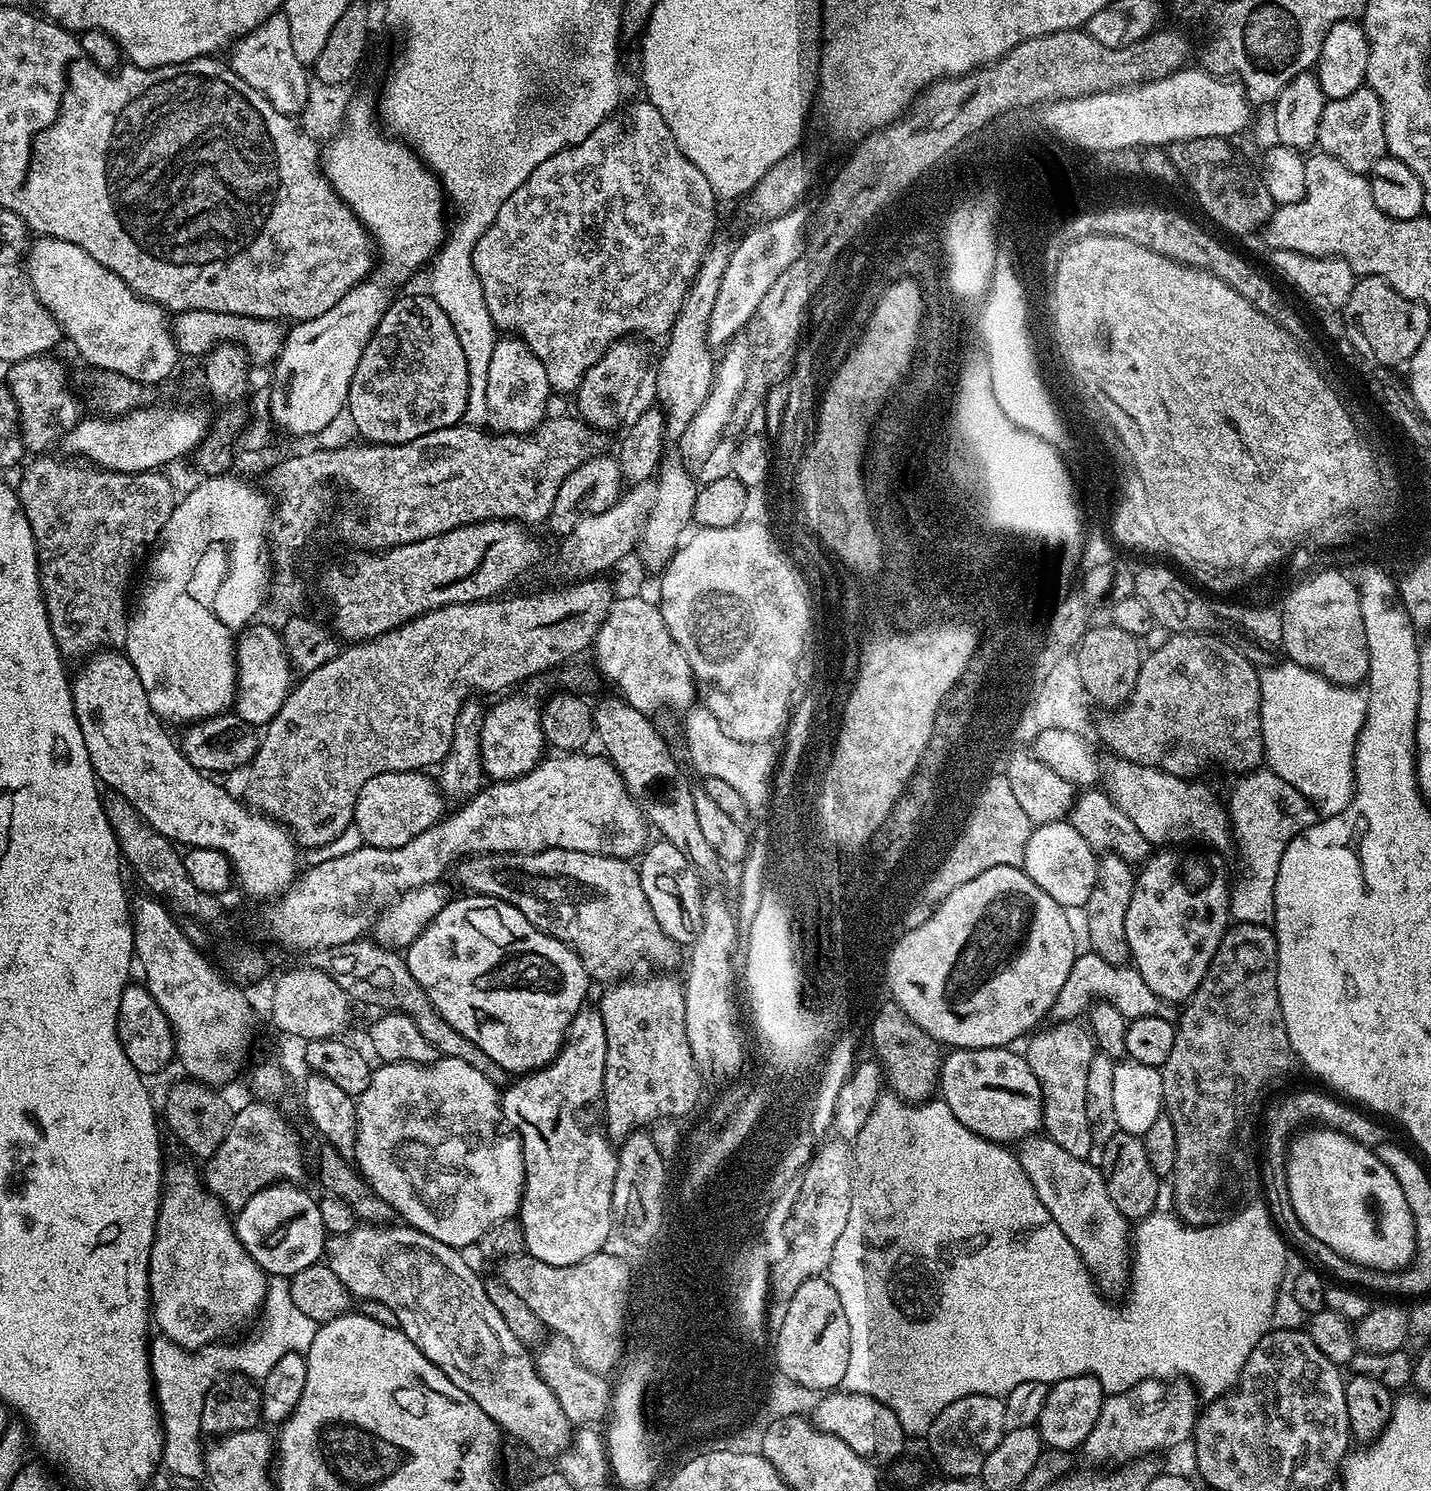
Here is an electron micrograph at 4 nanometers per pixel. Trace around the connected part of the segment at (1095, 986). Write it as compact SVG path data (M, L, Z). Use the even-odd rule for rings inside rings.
M1084 950L1076 957L1072 964L1070 974L1066 974L1066 982L1062 990L1058 990L1058 998L1052 1004L1051 1019L1056 1022L1072 1022L1083 1017L1091 1009L1092 1005L1101 999L1102 994L1110 998L1110 1002L1120 1011L1125 1020L1137 1020L1143 1016L1157 1016L1172 1020L1173 1005L1167 1000L1158 998L1150 986L1146 986L1142 974L1134 966L1117 966L1107 964L1103 958L1091 950ZM1081 1015L1081 1016L1080 1016Z

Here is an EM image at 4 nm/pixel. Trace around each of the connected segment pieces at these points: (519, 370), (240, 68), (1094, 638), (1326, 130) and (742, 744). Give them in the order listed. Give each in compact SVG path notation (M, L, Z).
M500 338L494 346L494 355L490 357L490 374L486 378L486 404L488 406L487 427L497 434L532 434L544 423L548 408L548 396L553 395L548 381L546 366L526 346L522 338Z
M283 14L268 17L254 31L240 37L235 41L231 52L230 66L238 74L238 78L242 78L242 82L250 82L250 86L261 92L274 106L274 110L293 118L301 115L310 99L310 72L300 61L298 54L294 54L294 45L290 42L290 22Z
M1104 622L1097 628L1088 628L1083 633L1077 650L1077 659L1080 661L1084 684L1088 686L1085 691L1088 700L1093 705L1101 704L1104 710L1115 710L1130 698L1138 682L1142 644L1137 637L1126 634L1126 630L1118 630L1111 622Z
M1367 86L1354 90L1354 94L1346 94L1346 98L1328 100L1318 122L1316 144L1319 151L1338 158L1350 170L1361 174L1371 173L1374 162L1378 162L1378 158L1386 155L1388 150L1384 118L1384 107L1378 94Z
M693 704L685 711L684 716L688 754L695 770L706 778L718 778L733 788L750 812L751 819L757 820L768 814L777 815L777 805L772 800L770 786L758 756L759 747L751 741L739 740L728 732L707 705Z

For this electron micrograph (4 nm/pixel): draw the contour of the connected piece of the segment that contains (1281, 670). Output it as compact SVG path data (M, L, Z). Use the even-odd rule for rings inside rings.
M1283 662L1260 672L1260 721L1264 739L1264 760L1272 772L1290 782L1305 796L1321 817L1338 814L1348 805L1354 787L1352 757L1356 736L1368 713L1367 695L1359 687L1331 684L1301 664Z

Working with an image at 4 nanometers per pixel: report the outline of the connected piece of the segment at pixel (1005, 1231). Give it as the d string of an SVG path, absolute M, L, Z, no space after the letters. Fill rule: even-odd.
M895 1094L880 1096L878 1106L870 1109L865 1125L854 1136L854 1141L854 1175L849 1214L846 1226L842 1226L842 1234L838 1234L838 1240L834 1242L834 1252L826 1273L826 1279L837 1291L849 1322L849 1362L842 1383L847 1391L873 1396L895 1414L905 1434L920 1438L930 1430L935 1416L946 1410L950 1402L958 1402L958 1398L967 1396L1003 1397L1008 1389L1022 1383L1020 1376L1057 1376L1065 1380L1075 1374L1093 1376L1098 1383L1104 1381L1104 1376L1100 1376L1096 1368L1090 1369L1090 1350L1096 1348L1104 1336L1108 1336L1108 1324L1076 1322L1068 1296L1068 1284L1060 1272L1062 1260L1068 1256L1060 1240L1062 1230L1057 1229L1058 1222L1054 1222L1046 1206L1042 1206L1034 1195L1032 1184L1025 1177L1017 1153L1011 1147L996 1144L966 1130L966 1126L954 1118L950 1106L946 1106L943 1099L905 1102Z

